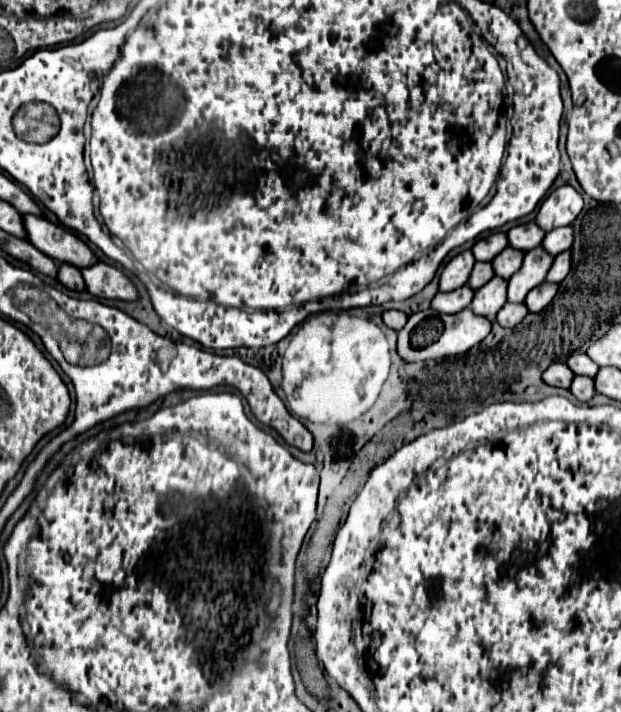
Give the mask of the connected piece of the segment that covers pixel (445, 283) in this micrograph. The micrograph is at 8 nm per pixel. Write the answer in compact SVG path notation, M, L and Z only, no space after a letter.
M464 251L460 255L456 255L454 259L450 259L446 263L446 267L442 269L442 275L440 275L440 283L438 283L438 291L444 293L444 291L454 291L462 285L466 285L468 281L468 275L472 271L472 265L476 263L474 255L470 251Z

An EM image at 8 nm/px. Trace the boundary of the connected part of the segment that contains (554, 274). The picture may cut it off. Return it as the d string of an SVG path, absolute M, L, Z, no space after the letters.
M564 251L560 255L554 257L554 263L546 275L546 281L548 283L560 283L570 271L570 251Z

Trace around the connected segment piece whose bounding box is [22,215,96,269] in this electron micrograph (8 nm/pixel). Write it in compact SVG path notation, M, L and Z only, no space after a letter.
M22 215L22 219L28 241L54 261L72 263L78 269L96 263L96 257L90 251L90 247L64 227L54 225L48 219L36 215Z

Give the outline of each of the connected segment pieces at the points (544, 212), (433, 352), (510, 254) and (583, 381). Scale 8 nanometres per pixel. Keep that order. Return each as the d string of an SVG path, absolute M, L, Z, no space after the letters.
M570 185L554 189L540 205L536 215L536 225L542 231L552 231L556 227L570 225L572 219L582 211L582 197Z
M466 307L464 311L456 315L444 315L432 309L414 313L408 317L406 325L398 333L398 355L406 363L418 363L418 361L428 361L428 359L446 359L446 357L456 357L460 353L470 351L474 345L478 345L486 335L490 333L492 325L488 319L480 315L472 315L472 311Z
M506 247L500 255L496 255L496 259L492 259L492 267L494 267L494 275L502 277L502 279L510 279L522 265L522 257L524 253Z
M576 375L576 377L572 379L570 393L572 393L578 401L590 401L592 395L594 395L594 383L592 383L592 377Z

